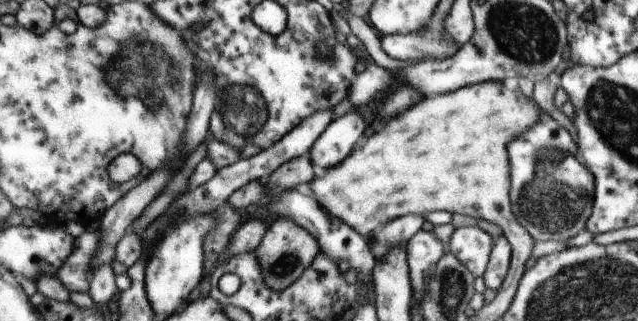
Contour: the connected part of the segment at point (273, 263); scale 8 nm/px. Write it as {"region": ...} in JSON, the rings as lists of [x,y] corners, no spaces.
{"region":[[[275,218],[269,221],[265,234],[253,252],[262,268],[263,282],[272,291],[282,291],[306,271],[318,251],[317,241],[303,227],[286,218]]]}

